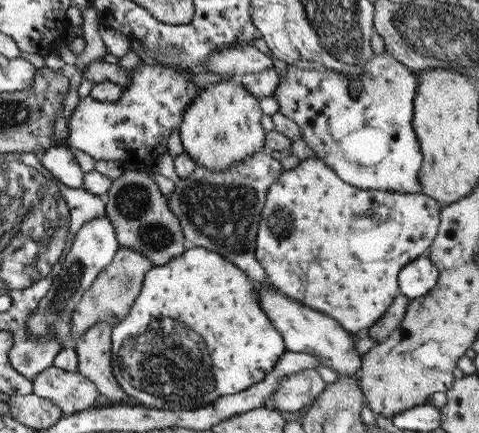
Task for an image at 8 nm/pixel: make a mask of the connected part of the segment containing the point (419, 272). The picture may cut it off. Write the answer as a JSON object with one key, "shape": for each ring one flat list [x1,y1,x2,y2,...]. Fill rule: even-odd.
{"shape":[[419,256,402,267,398,273,398,287,404,297,411,299,428,294,436,283,438,270,430,259]]}

